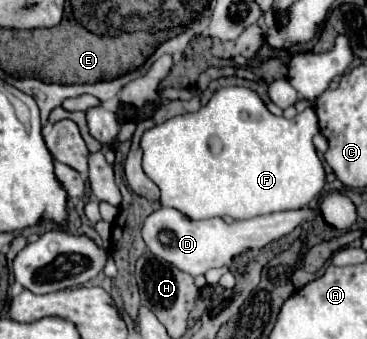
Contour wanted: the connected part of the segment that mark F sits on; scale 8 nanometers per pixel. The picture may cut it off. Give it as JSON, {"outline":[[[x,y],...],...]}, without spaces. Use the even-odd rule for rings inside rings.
{"outline":[[[225,86],[219,88],[205,106],[201,106],[197,112],[185,112],[181,116],[173,116],[169,120],[165,120],[165,124],[157,124],[149,130],[145,130],[145,134],[141,136],[141,150],[143,150],[143,172],[159,186],[161,190],[161,204],[163,206],[171,206],[179,212],[183,212],[185,216],[189,216],[191,220],[205,220],[205,218],[223,218],[223,216],[231,216],[233,220],[247,220],[247,218],[255,218],[255,216],[267,216],[273,212],[285,212],[285,210],[297,210],[307,206],[313,198],[317,198],[325,186],[325,170],[323,164],[313,148],[313,136],[319,132],[317,120],[315,120],[315,107],[309,106],[305,108],[301,114],[297,114],[295,118],[287,120],[283,116],[273,116],[267,106],[261,102],[259,94],[253,92],[251,88],[245,86]]]}

